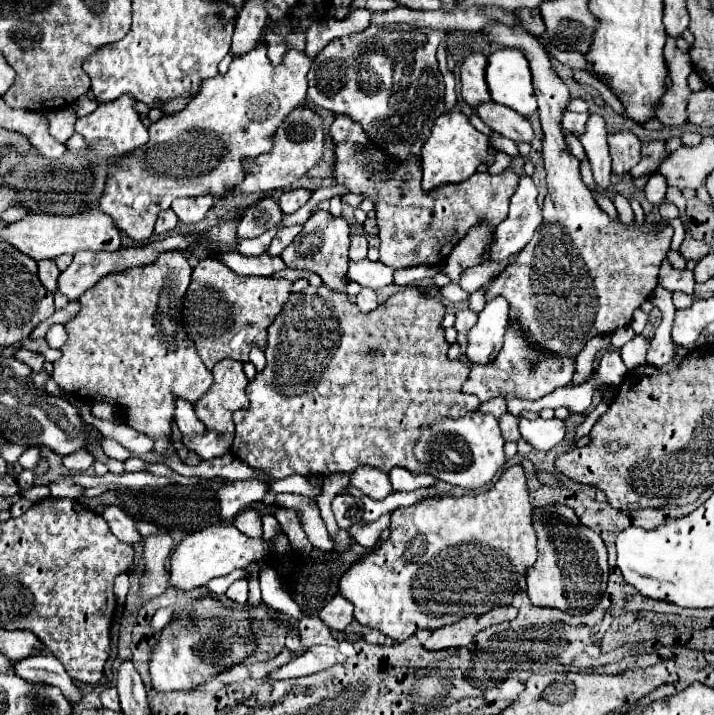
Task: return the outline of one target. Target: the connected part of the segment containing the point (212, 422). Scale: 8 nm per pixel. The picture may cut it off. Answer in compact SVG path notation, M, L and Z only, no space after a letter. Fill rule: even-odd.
M222 359L220 363L216 363L212 375L214 383L208 393L204 393L196 401L194 411L198 419L206 425L206 429L232 433L232 413L250 405L246 397L248 379L244 375L242 363L234 359Z

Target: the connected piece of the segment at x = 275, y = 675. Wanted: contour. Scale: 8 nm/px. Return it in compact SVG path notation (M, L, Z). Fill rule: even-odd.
M314 645L304 655L294 657L284 667L272 671L272 679L294 679L294 677L306 677L312 673L320 673L328 667L334 667L338 663L344 663L344 655L336 647L328 645Z

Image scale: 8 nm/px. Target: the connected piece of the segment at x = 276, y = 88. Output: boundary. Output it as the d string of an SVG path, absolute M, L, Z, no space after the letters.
M256 47L250 55L242 55L230 63L226 75L216 75L202 83L200 95L188 103L188 109L162 117L160 121L150 125L150 141L144 151L136 151L136 155L128 155L122 163L110 169L110 177L106 183L106 191L100 199L100 209L108 213L114 225L126 233L134 241L146 241L158 219L158 213L170 209L172 201L178 197L196 197L196 195L222 195L228 193L240 183L242 159L256 157L264 151L272 149L272 131L280 125L280 119L292 111L300 101L306 99L306 73L310 69L312 59L300 51L288 51L284 55L284 63L280 67L272 67L266 57L266 47Z

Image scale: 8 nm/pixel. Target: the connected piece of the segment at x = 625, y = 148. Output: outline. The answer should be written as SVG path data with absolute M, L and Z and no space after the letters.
M610 131L608 149L612 157L612 171L616 175L628 173L640 161L640 139L630 131Z

